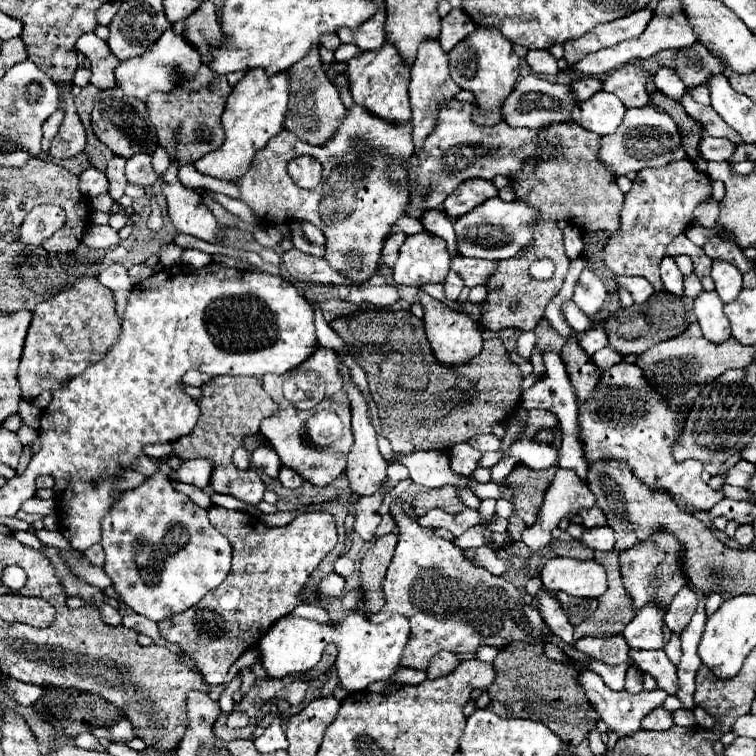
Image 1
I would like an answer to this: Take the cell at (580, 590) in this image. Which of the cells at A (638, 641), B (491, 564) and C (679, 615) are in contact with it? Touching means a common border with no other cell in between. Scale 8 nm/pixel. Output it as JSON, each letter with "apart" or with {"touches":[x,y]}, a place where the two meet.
{"A":"apart","B":"apart","C":"apart"}

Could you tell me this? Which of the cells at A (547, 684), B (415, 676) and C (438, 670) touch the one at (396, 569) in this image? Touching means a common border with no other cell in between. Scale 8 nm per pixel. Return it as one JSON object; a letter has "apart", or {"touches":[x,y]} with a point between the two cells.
{"A":{"touches":[521,640]},"B":{"touches":[414,668]},"C":{"touches":[438,653]}}

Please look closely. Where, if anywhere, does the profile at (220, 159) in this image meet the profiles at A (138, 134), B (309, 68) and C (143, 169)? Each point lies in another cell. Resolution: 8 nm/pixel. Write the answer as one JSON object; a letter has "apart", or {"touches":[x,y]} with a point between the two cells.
{"A":"apart","B":{"touches":[288,99]},"C":"apart"}

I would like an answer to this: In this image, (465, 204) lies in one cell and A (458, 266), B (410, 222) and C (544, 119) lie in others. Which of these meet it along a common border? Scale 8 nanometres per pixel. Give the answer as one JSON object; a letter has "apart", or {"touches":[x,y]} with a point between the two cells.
{"A":"apart","B":"apart","C":"apart"}

